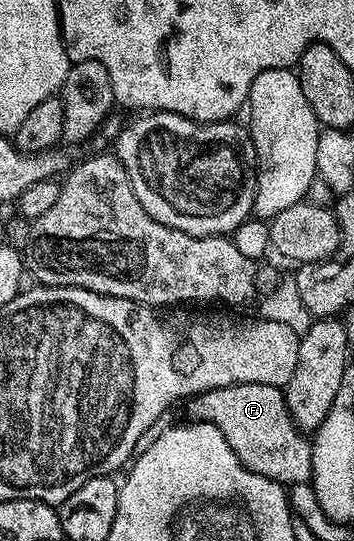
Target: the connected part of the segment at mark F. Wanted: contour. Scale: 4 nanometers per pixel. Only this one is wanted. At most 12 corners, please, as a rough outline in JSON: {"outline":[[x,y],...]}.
{"outline":[[283,389],[207,390],[187,417],[209,422],[250,472],[312,481],[312,444]]}

